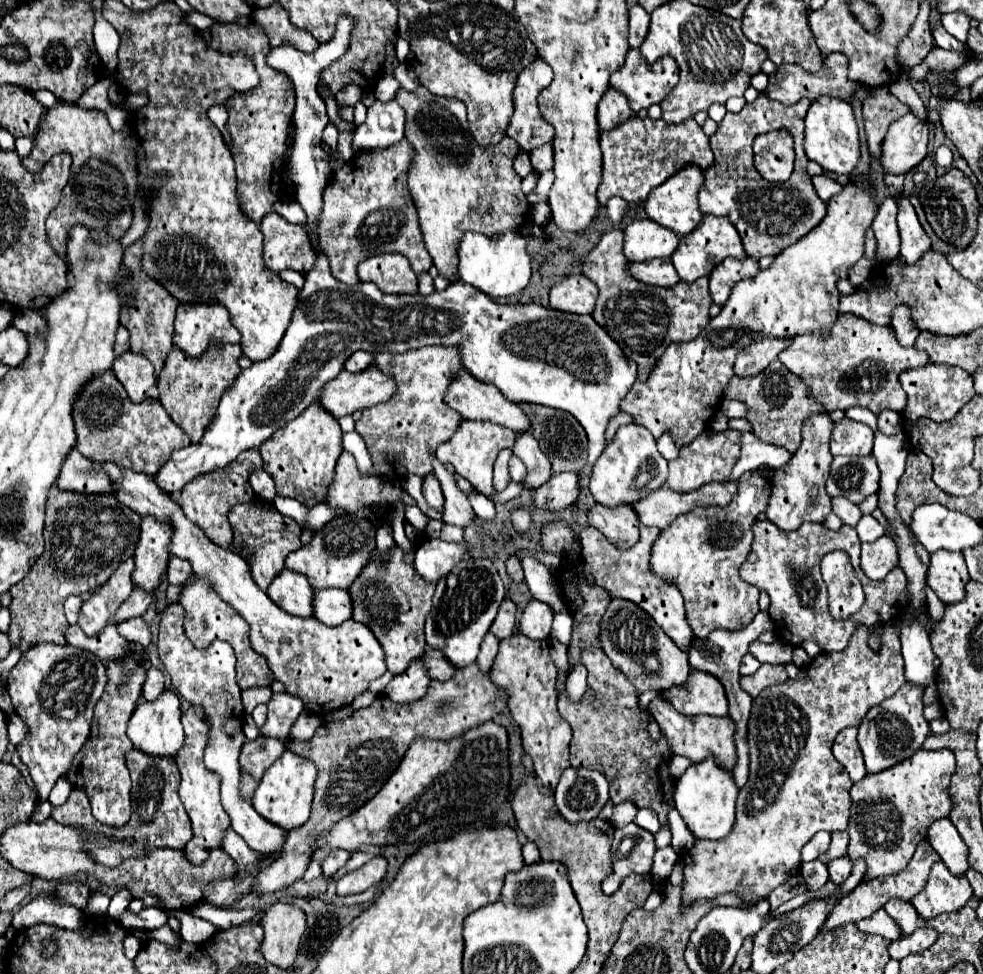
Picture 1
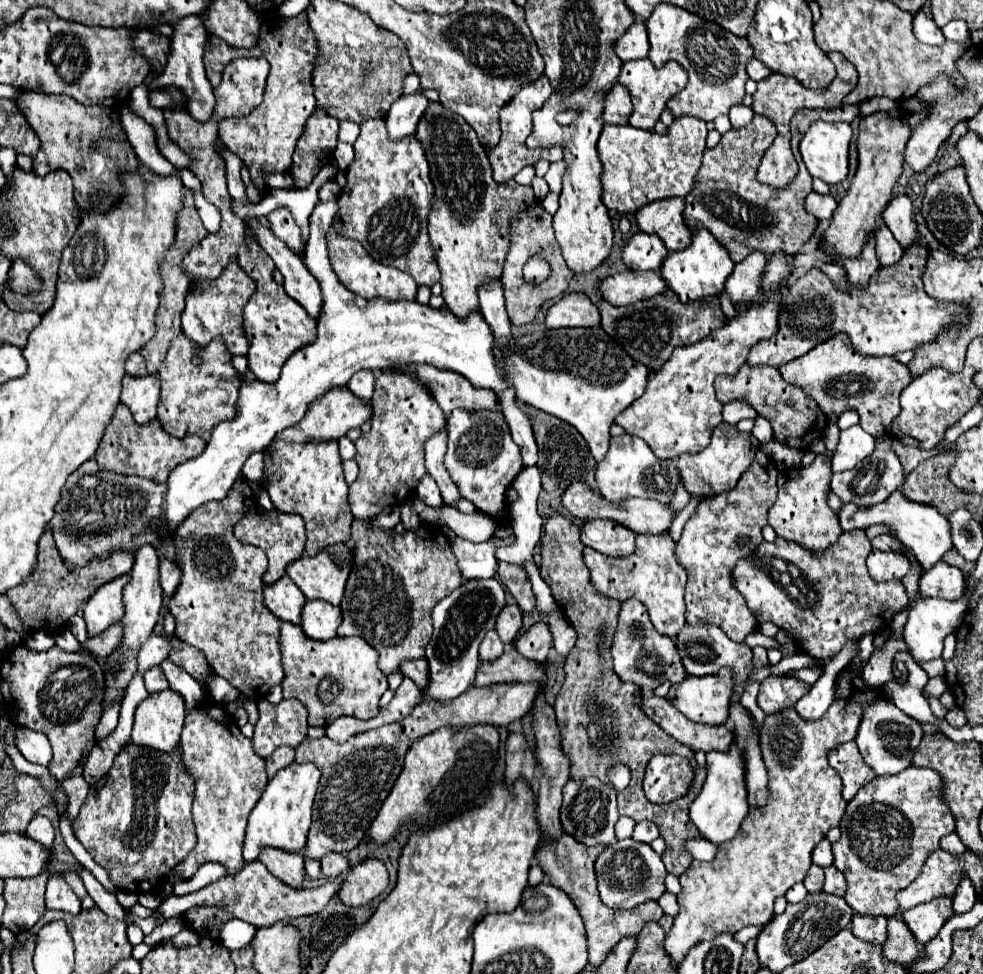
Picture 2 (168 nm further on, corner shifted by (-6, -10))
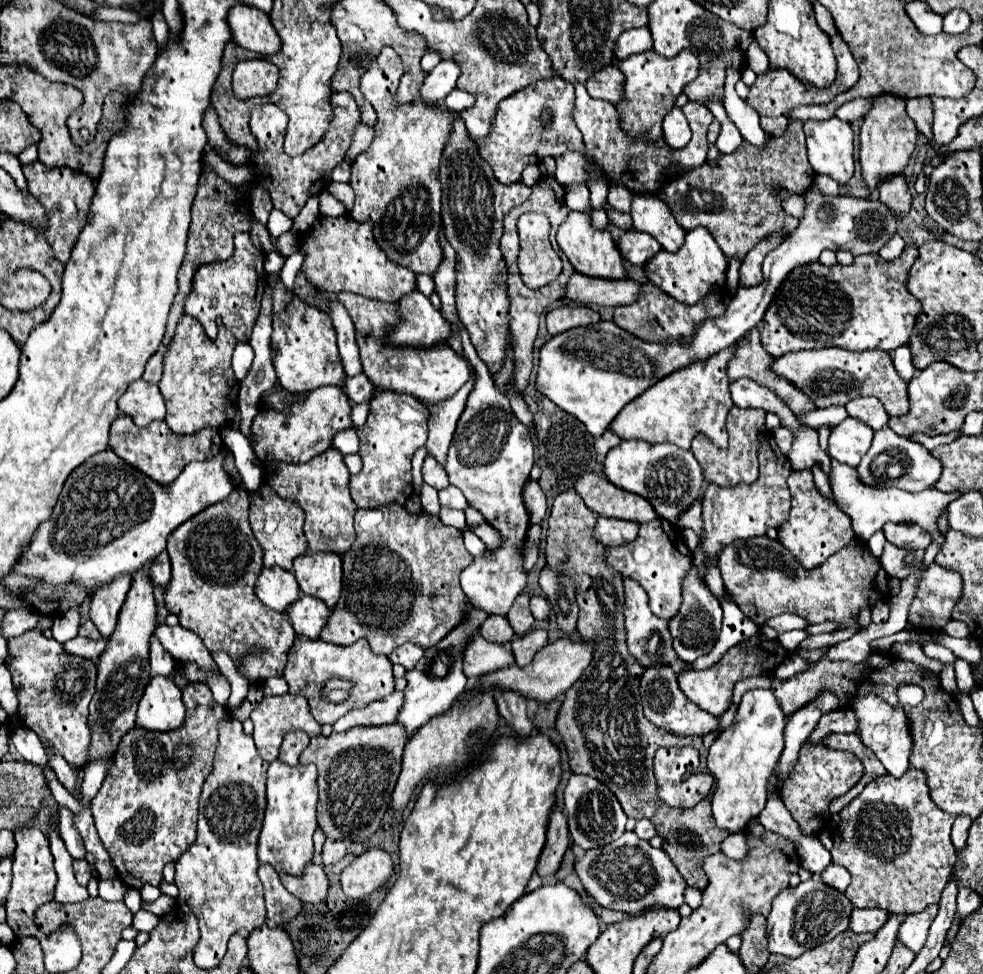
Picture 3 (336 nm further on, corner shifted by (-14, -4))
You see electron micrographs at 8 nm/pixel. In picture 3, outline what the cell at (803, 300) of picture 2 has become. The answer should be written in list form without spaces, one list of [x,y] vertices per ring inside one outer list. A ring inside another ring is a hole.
[[[910,244],[904,248],[898,260],[886,262],[878,254],[856,256],[850,266],[824,266],[820,262],[804,264],[794,268],[790,276],[776,290],[764,318],[762,318],[762,346],[764,350],[778,358],[792,350],[812,350],[812,348],[846,348],[846,350],[884,350],[892,352],[908,344],[914,330],[914,316],[920,314],[920,302],[908,294],[904,282],[908,280],[908,268],[918,258],[918,246]]]

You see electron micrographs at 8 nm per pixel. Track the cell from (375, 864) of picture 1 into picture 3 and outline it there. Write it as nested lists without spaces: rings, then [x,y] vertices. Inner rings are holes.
[[[372,848],[356,856],[340,874],[342,890],[348,898],[362,900],[380,888],[392,874],[392,860],[386,850]]]

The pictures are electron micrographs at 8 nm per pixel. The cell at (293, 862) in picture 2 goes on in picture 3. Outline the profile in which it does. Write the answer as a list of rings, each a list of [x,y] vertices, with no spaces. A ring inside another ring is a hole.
[[[308,864],[306,872],[302,876],[282,874],[280,880],[298,900],[302,900],[306,904],[324,902],[328,896],[328,888],[330,888],[328,876],[324,874],[322,866],[318,866],[318,864]]]

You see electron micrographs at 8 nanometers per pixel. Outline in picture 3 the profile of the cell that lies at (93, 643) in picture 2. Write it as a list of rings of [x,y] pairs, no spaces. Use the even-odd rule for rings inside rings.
[[[76,636],[74,640],[68,640],[62,646],[72,656],[80,656],[80,658],[86,658],[86,660],[98,660],[102,650],[106,648],[106,638],[94,642],[94,640],[86,640],[82,636]]]

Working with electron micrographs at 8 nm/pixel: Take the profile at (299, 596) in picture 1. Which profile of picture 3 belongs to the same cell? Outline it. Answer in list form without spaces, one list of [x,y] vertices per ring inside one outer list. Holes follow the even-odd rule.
[[[264,568],[254,588],[258,600],[276,612],[284,612],[300,598],[300,588],[292,572],[282,568]]]

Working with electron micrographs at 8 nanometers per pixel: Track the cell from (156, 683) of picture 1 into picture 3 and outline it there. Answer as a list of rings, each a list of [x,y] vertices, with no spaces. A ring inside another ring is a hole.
[[[150,638],[150,676],[170,676],[174,670],[174,658],[158,644],[158,638]]]

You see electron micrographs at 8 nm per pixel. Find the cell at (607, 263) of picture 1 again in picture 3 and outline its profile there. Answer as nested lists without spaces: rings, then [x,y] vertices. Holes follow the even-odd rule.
[[[646,282],[640,288],[640,296],[628,304],[628,306],[618,306],[614,310],[614,322],[628,330],[630,334],[648,340],[648,342],[670,342],[670,340],[678,340],[678,338],[690,338],[696,324],[700,320],[706,318],[706,312],[702,308],[702,304],[694,304],[694,306],[686,306],[676,302],[674,298],[666,296],[662,290],[658,290],[654,284]]]

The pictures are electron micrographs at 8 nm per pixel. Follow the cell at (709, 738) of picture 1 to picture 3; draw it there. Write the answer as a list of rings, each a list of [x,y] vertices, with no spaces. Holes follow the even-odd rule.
[[[670,666],[646,668],[642,678],[640,678],[640,696],[642,696],[642,706],[644,706],[646,718],[652,724],[656,724],[656,726],[660,726],[660,728],[664,728],[664,730],[668,730],[676,736],[690,736],[690,734],[704,736],[704,734],[718,728],[718,718],[716,716],[710,716],[702,708],[694,706],[682,694],[682,690],[678,688],[678,682],[676,682],[676,672]]]

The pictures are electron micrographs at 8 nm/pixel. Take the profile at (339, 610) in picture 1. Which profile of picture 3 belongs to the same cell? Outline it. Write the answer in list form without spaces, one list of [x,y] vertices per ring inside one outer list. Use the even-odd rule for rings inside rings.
[[[300,596],[290,608],[286,608],[286,616],[298,636],[306,636],[310,640],[316,640],[320,630],[326,626],[330,608],[314,598],[314,596]]]

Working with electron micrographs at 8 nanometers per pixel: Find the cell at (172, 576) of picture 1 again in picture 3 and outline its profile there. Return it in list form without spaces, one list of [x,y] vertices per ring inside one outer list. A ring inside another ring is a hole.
[[[162,552],[156,560],[152,560],[152,564],[148,566],[148,576],[154,584],[166,588],[166,584],[170,582],[170,558],[166,552]]]

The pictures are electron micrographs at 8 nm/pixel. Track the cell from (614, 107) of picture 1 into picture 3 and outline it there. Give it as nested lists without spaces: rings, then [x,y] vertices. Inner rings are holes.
[[[608,64],[606,68],[600,68],[598,72],[594,72],[594,76],[590,76],[586,90],[592,98],[618,104],[624,94],[624,76],[614,64]]]

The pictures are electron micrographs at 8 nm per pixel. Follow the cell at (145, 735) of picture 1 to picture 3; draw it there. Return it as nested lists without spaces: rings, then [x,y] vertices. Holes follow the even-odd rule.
[[[170,676],[150,678],[146,692],[138,704],[136,724],[146,730],[168,732],[182,726],[186,716],[182,692]]]

